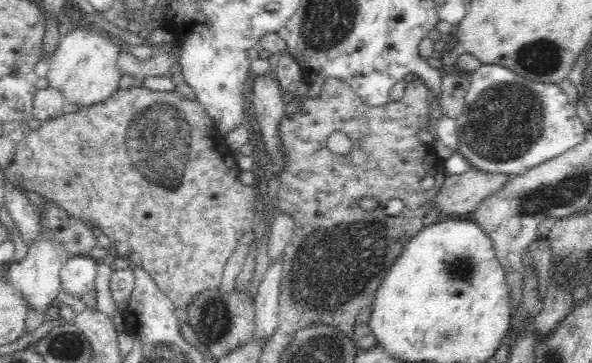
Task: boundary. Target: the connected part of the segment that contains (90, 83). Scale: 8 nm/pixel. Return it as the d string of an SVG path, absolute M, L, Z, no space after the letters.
M80 23L78 28L70 30L61 37L54 53L46 78L49 87L58 89L66 104L82 107L98 105L120 90L121 72L116 65L120 53L119 42L99 29Z

